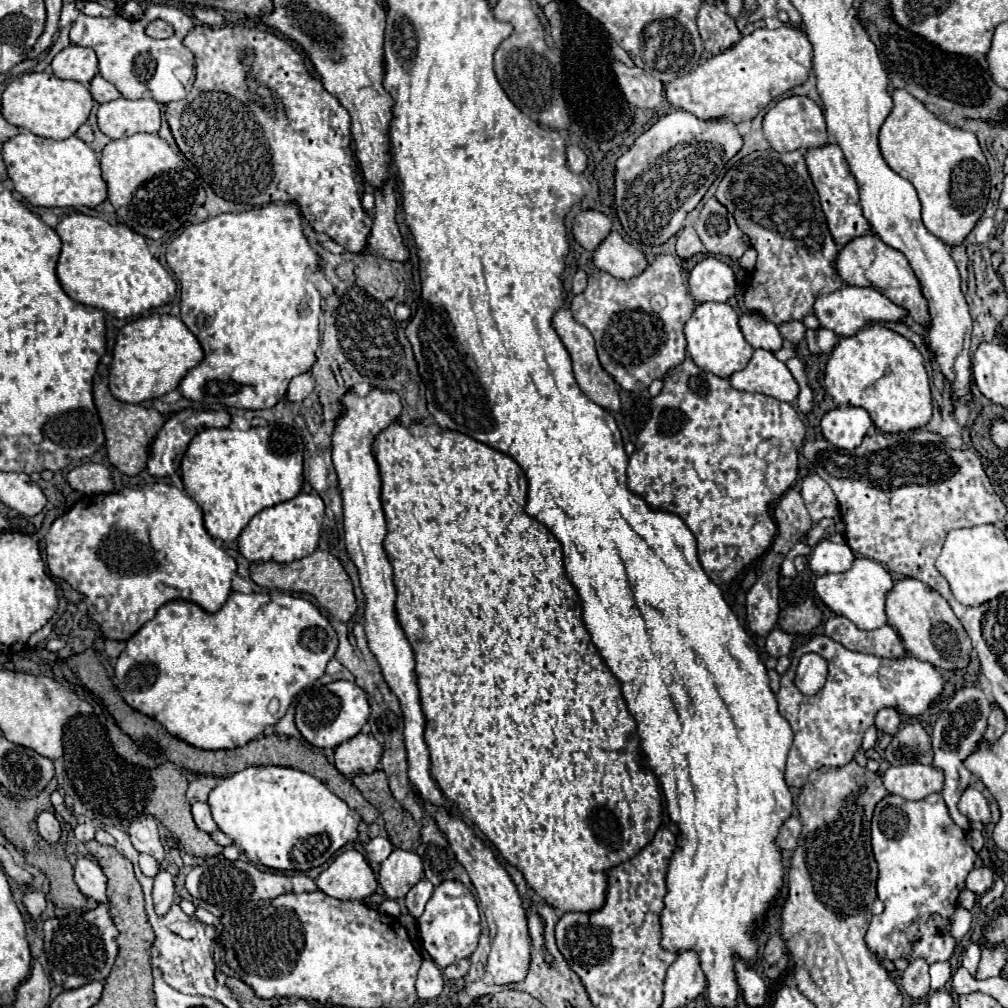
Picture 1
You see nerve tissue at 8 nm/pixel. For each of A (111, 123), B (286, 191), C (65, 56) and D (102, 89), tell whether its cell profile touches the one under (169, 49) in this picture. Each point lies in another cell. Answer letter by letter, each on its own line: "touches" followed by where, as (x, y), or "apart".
A: touches (141, 98)
B: touches (194, 66)
C: touches (93, 50)
D: touches (111, 83)

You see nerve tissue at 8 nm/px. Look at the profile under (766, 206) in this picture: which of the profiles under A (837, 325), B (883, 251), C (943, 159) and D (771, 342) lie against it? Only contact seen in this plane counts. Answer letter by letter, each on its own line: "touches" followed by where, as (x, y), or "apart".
A: touches (826, 294)
B: touches (835, 267)
C: apart
D: touches (764, 316)

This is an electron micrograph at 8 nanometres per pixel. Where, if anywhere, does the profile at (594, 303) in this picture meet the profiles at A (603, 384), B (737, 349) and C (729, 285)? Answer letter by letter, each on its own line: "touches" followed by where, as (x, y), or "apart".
A: touches (595, 347)
B: touches (683, 329)
C: touches (689, 291)

